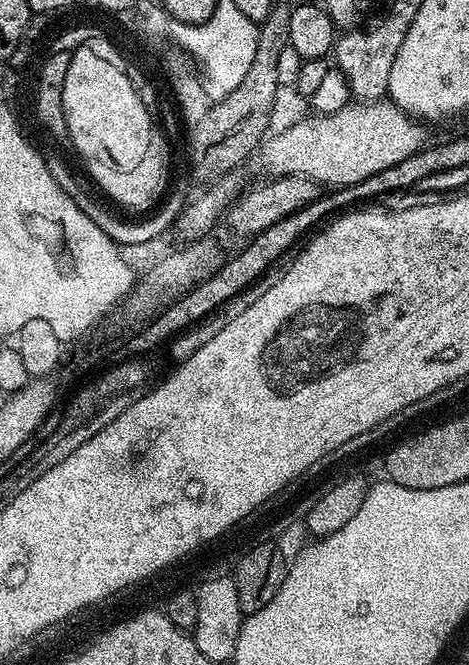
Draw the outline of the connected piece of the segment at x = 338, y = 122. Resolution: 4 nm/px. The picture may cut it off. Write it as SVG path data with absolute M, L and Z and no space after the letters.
M387 98L367 102L350 102L342 110L327 114L305 115L296 125L290 126L276 135L269 135L263 141L264 159L272 168L279 169L284 177L303 175L305 180L315 180L317 185L347 186L357 184L398 162L410 158L415 152L425 147L424 132L413 117L408 116L397 104Z

